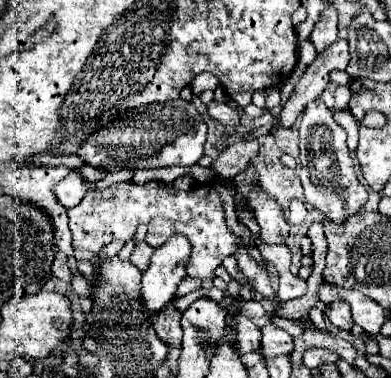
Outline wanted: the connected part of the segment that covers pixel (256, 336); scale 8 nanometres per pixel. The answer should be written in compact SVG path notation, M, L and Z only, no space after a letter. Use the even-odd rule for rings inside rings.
M238 316L238 320L234 320L234 346L240 354L260 348L260 330L246 316Z

